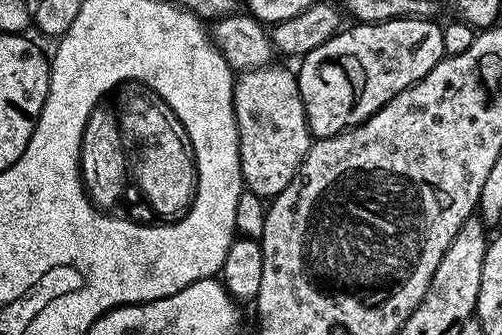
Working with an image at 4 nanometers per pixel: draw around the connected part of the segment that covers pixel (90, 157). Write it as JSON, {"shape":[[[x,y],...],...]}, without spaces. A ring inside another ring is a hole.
{"shape":[[[100,100],[94,103],[94,107],[88,110],[89,118],[84,128],[82,140],[78,143],[74,155],[77,156],[76,173],[80,177],[88,179],[88,202],[95,209],[101,211],[111,210],[118,201],[121,202],[128,185],[127,153],[121,143],[120,122],[114,113],[112,103]]]}

